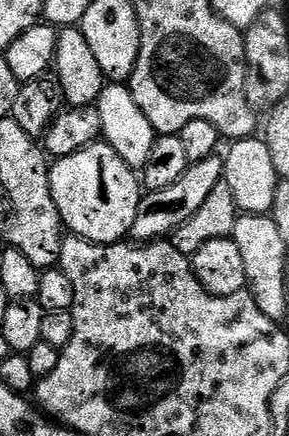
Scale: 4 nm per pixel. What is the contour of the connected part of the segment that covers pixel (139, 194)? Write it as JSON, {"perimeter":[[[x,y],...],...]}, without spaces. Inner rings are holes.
{"perimeter":[[[98,141],[79,153],[71,153],[71,157],[56,160],[50,166],[49,180],[55,205],[61,214],[61,222],[72,234],[90,239],[92,243],[119,243],[132,232],[143,198],[143,187],[139,182],[138,172],[125,164],[119,153],[115,153],[115,149],[111,149],[108,143]]]}

